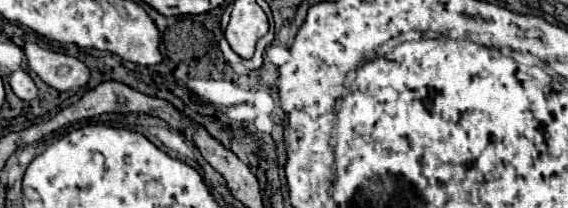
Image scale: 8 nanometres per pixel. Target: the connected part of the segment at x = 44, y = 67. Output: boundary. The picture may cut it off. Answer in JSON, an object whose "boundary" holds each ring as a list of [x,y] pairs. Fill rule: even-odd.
{"boundary":[[[34,43],[24,45],[28,67],[50,87],[58,91],[72,91],[88,83],[88,67],[70,55],[42,49]]]}

